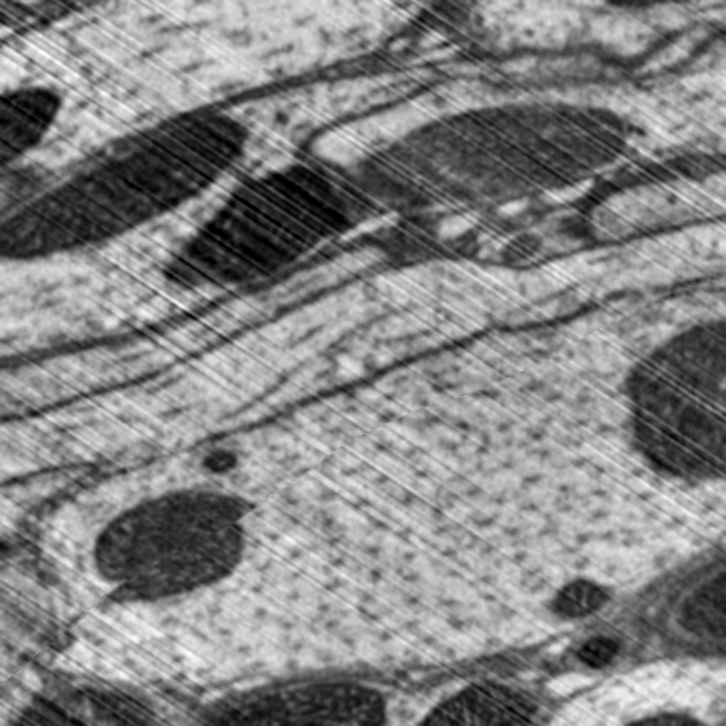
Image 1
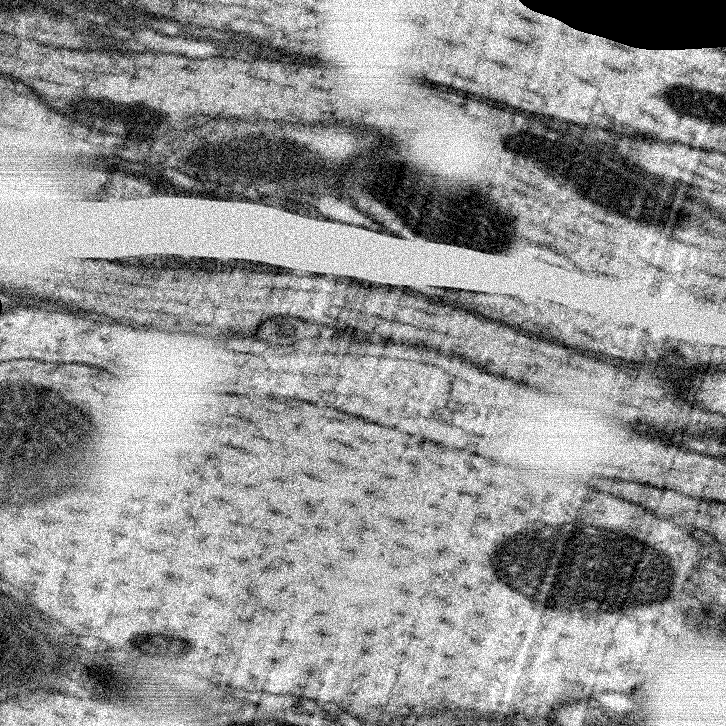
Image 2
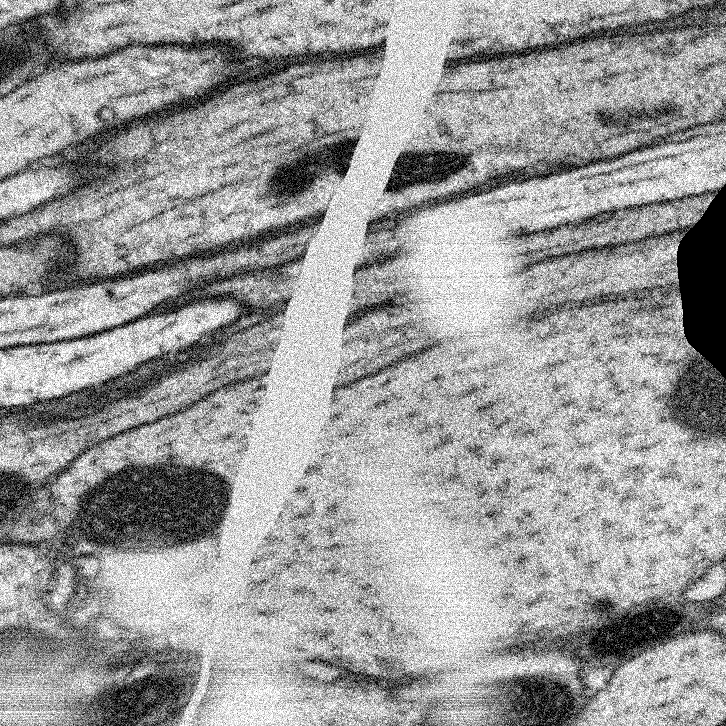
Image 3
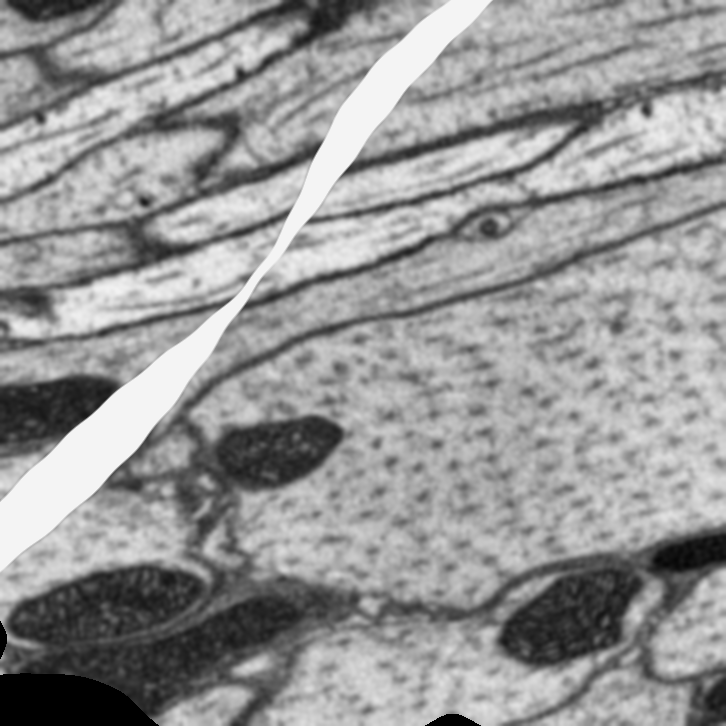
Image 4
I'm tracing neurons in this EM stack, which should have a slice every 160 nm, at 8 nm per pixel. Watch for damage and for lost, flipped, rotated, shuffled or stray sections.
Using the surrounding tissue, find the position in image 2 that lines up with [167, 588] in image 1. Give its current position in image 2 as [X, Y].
[615, 611]

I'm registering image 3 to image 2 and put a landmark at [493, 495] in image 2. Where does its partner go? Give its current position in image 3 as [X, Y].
[198, 436]

